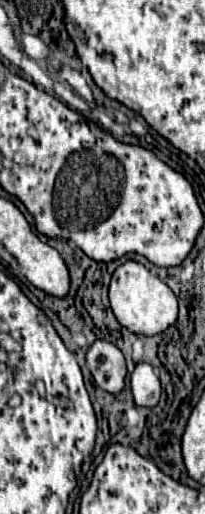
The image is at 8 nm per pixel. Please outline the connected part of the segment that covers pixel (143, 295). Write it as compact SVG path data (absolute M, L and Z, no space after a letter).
M134 260L124 262L116 268L110 282L110 306L116 320L134 334L154 336L172 326L178 318L178 300L174 292L150 270Z

